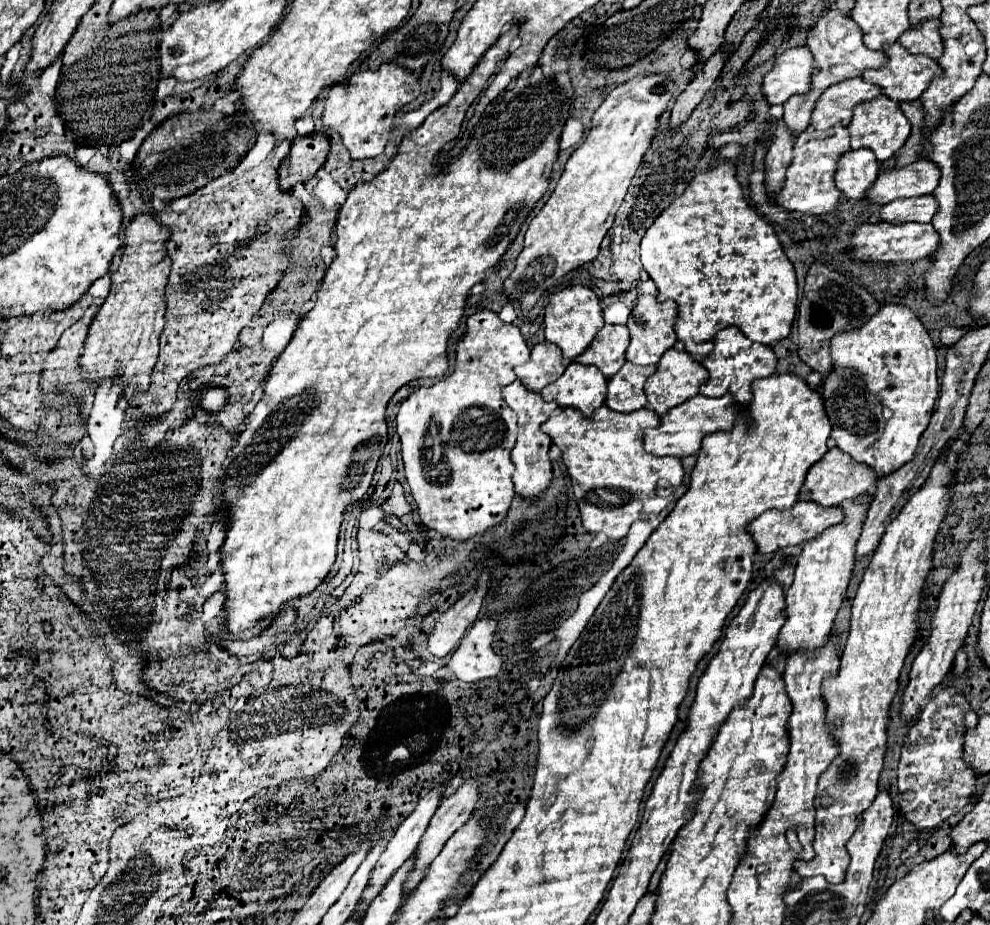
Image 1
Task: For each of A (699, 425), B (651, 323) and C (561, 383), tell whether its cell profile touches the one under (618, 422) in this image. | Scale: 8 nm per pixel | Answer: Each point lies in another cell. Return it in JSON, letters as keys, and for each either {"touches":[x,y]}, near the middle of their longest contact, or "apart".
{"A":{"touches":[650,452]},"B":"apart","C":{"touches":[580,411]}}

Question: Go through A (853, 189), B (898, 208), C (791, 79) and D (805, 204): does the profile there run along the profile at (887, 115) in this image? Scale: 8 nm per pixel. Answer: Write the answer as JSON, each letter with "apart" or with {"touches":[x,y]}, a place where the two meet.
{"A":{"touches":[868,149]},"B":"apart","C":"apart","D":{"touches":[849,137]}}

